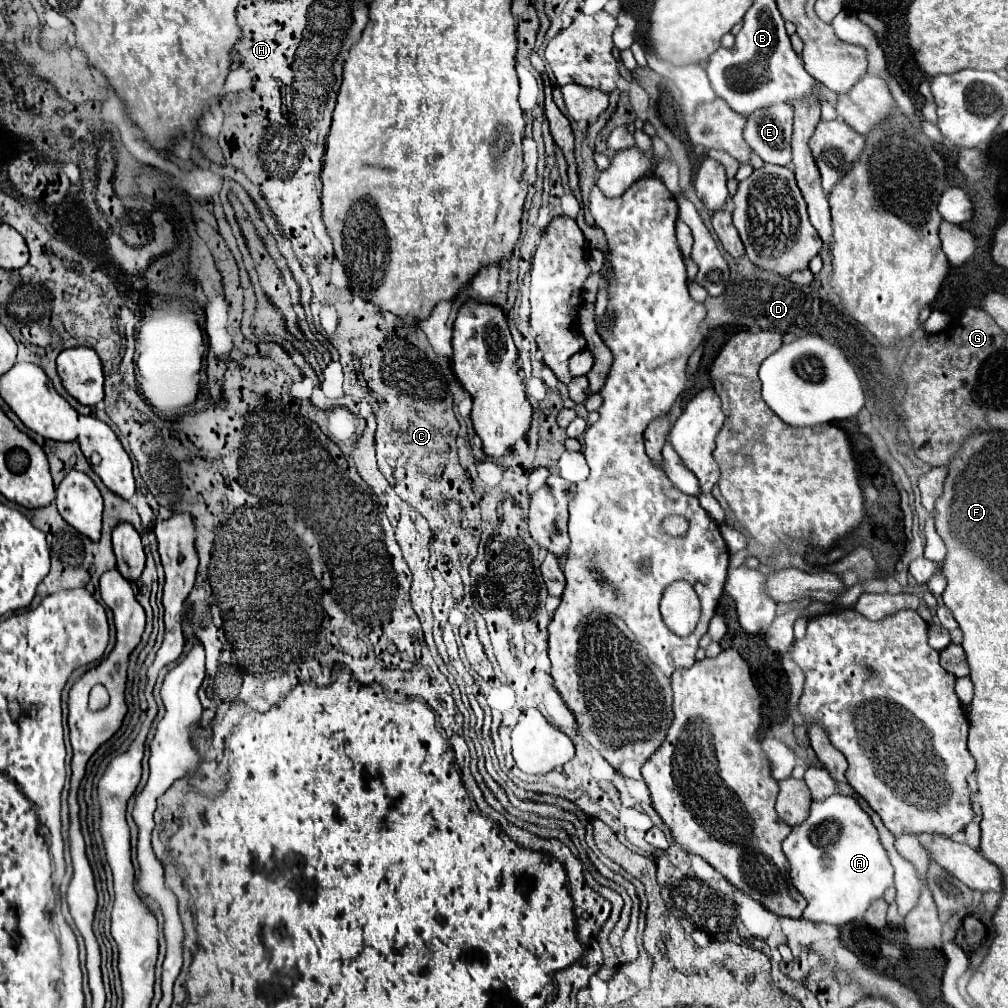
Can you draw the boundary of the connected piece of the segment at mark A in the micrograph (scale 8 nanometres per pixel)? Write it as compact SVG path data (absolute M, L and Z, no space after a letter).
M832 794L822 802L812 802L806 820L792 826L792 832L782 842L782 850L790 864L790 882L808 902L802 914L804 920L826 922L834 926L860 920L870 900L882 898L886 888L894 886L894 868L886 856L886 850L880 844L878 830L874 828L870 816L850 796Z

